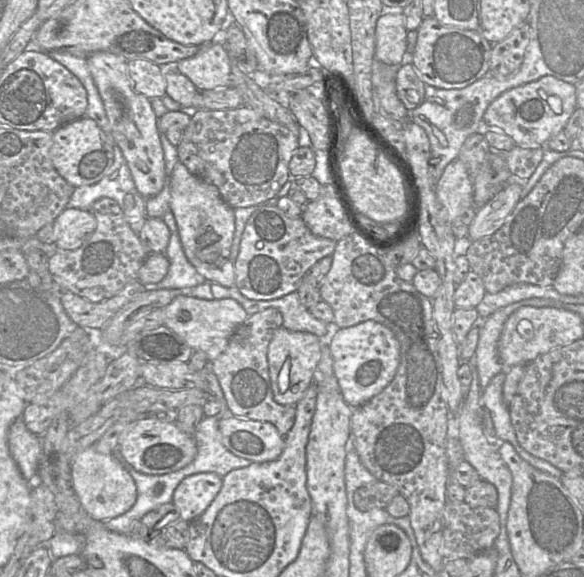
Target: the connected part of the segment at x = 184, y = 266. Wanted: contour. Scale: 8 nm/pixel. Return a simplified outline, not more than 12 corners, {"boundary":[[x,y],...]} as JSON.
{"boundary":[[173,213],[165,251],[170,267],[147,289],[190,289],[207,282],[185,255]]}

